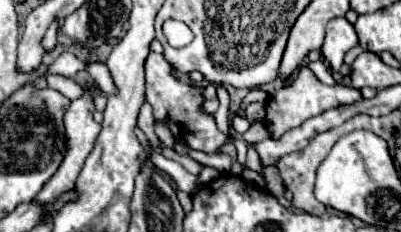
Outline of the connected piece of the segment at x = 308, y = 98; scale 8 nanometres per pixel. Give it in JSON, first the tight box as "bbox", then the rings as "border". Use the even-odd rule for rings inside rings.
{"bbox":[265,67,363,139],"border":[[[301,67],[299,75],[295,79],[291,79],[289,83],[285,83],[281,89],[277,89],[269,101],[267,101],[267,115],[265,115],[265,125],[271,133],[273,139],[279,139],[283,133],[287,133],[289,129],[301,127],[303,121],[321,115],[327,109],[339,107],[339,105],[349,105],[349,103],[357,103],[361,101],[363,95],[359,89],[347,87],[347,85],[323,85],[309,67]]]}

